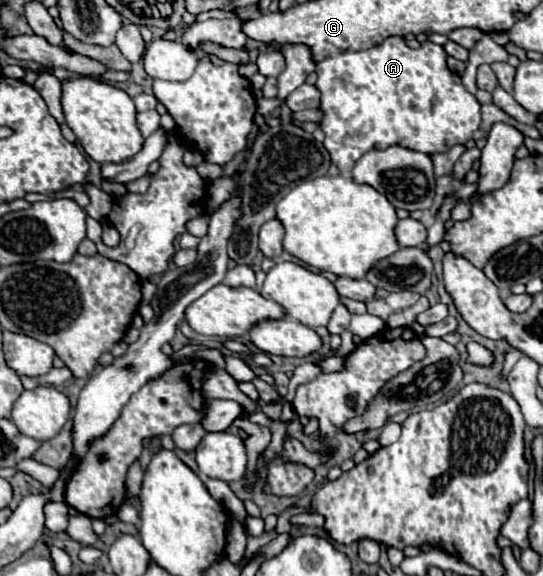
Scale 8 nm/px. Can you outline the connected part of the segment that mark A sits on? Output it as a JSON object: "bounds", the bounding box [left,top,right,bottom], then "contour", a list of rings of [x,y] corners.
{"bounds":[316,35,480,175],"contour":[[[392,35],[366,51],[340,53],[316,63],[316,89],[320,91],[318,109],[322,111],[322,117],[316,125],[324,131],[324,147],[342,175],[348,175],[354,163],[370,149],[388,149],[390,145],[400,145],[412,151],[434,155],[446,153],[452,145],[472,139],[474,131],[480,127],[480,103],[474,95],[464,91],[460,77],[448,69],[446,57],[448,55],[440,45],[426,41],[418,49],[412,49],[406,45],[404,37]]]}

